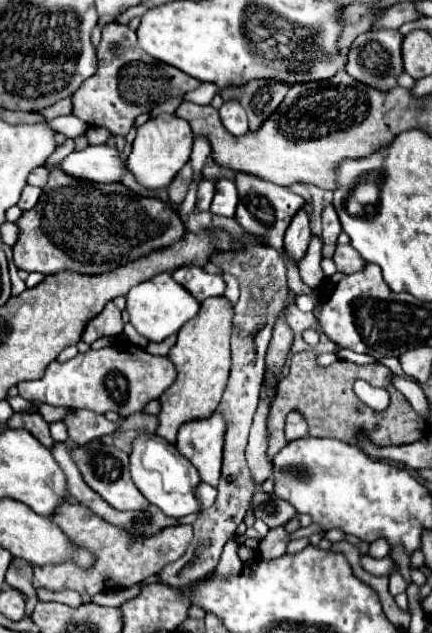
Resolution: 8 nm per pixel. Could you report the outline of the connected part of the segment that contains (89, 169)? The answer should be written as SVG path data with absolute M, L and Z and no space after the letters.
M107 144L87 146L85 150L73 150L59 168L75 178L89 182L119 182L127 172L117 148Z

